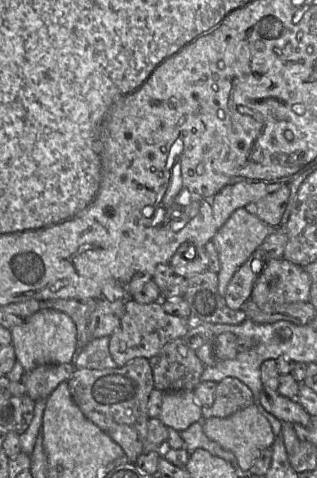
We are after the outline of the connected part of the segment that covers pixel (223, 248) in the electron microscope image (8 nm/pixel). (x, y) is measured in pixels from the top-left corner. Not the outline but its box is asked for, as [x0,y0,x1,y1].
[212,208,274,297]

